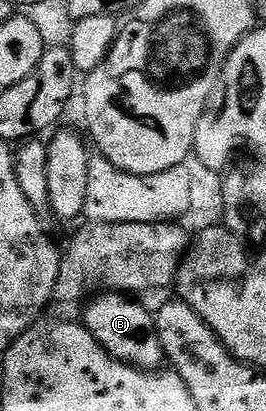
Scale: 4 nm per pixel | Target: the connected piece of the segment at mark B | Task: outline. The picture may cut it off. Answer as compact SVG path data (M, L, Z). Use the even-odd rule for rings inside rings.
M103 291L100 297L92 296L82 310L81 321L97 339L97 343L111 357L134 365L136 369L155 371L164 364L161 339L157 335L154 313L146 310L142 303L124 292Z

